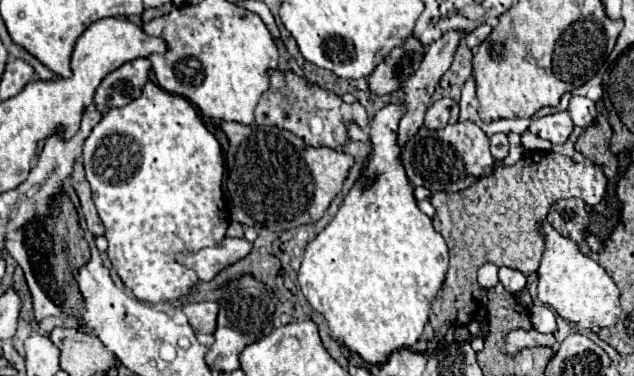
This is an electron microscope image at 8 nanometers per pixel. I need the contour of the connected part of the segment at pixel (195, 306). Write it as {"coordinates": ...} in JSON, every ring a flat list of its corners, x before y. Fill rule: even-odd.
{"coordinates":[[188,302,182,306,188,324,196,334,212,334,216,328,216,302]]}

